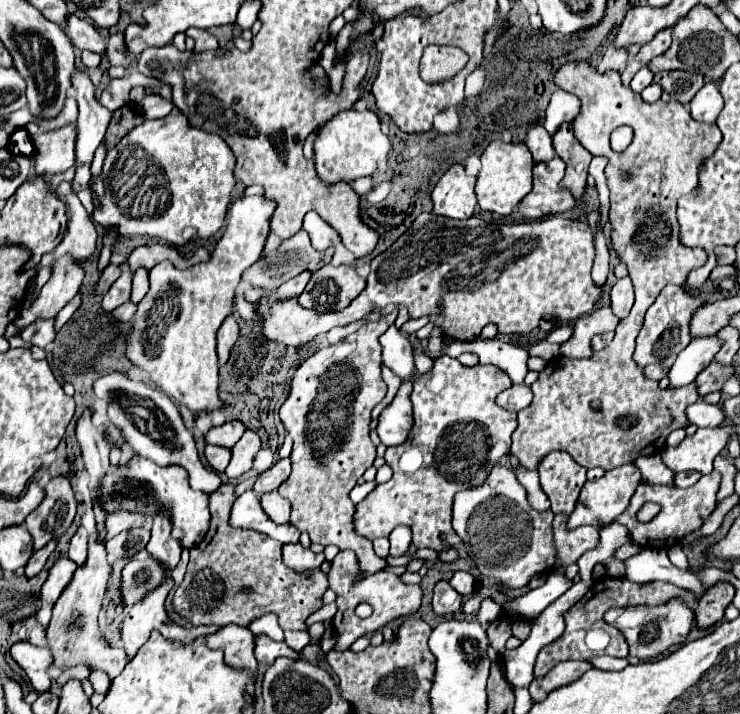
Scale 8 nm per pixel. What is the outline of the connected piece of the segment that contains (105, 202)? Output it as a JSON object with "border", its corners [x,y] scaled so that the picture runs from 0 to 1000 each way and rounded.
{"border":[[[241,153],[214,168],[197,168],[178,179],[146,210],[138,252],[143,272],[124,308],[138,317],[159,317],[162,331],[205,331],[246,345],[259,333],[284,333],[300,317],[316,252],[316,221],[308,202],[254,174]]]}

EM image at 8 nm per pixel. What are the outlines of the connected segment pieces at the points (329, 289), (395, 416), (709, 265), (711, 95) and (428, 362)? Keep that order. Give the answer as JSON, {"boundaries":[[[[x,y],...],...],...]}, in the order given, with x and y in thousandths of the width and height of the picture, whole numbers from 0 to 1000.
{"boundaries":[[[[441,370],[430,381],[422,381],[419,395],[414,398],[411,409],[403,415],[403,426],[408,426],[411,431],[422,431],[427,437],[459,437],[492,406],[492,401],[495,392],[486,389],[476,373]]],[[[558,531],[543,535],[535,557],[511,583],[508,605],[511,605],[519,625],[546,622],[554,602],[557,602],[554,549],[557,549]]],[[[959,359],[957,367],[954,367],[949,375],[932,381],[930,392],[924,395],[924,403],[927,403],[927,406],[941,406],[941,403],[946,403],[946,401],[954,395],[954,389],[957,389],[957,384],[962,381],[965,373],[968,373],[968,359]]],[[[954,115],[951,123],[946,123],[943,132],[935,137],[932,160],[941,171],[965,174],[976,148],[978,148],[978,140],[976,140],[976,132],[970,126],[970,118]]],[[[559,493],[559,501],[562,501],[565,529],[568,529],[568,527],[573,527],[573,524],[578,524],[578,521],[584,518],[584,513],[586,513],[586,504],[584,504],[584,501],[578,501],[578,499],[568,496],[568,493]]]]}

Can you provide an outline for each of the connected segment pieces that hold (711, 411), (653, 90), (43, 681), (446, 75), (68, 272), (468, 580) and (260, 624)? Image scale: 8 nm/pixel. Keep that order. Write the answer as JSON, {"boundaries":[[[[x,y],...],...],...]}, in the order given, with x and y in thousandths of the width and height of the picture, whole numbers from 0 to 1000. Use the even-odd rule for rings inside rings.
{"boundaries":[[[[943,560],[927,571],[927,585],[932,594],[938,594],[943,599],[965,599],[965,597],[976,594],[978,577],[976,577],[973,566],[965,569],[965,566],[954,566],[954,563]]],[[[881,115],[878,120],[873,120],[868,126],[868,140],[870,143],[886,143],[886,140],[892,140],[892,134],[895,134],[895,123],[886,115]]],[[[22,899],[14,908],[14,916],[27,930],[27,936],[35,941],[35,947],[41,950],[41,958],[46,961],[46,966],[59,969],[68,964],[68,950],[62,944],[65,933],[70,930],[68,910],[43,905],[41,899]]],[[[578,64],[568,84],[568,109],[578,118],[595,118],[616,106],[632,90],[630,76],[611,64]]],[[[86,359],[76,370],[70,370],[70,389],[57,401],[51,417],[41,426],[41,431],[30,431],[19,448],[19,457],[32,462],[49,448],[73,445],[108,406],[108,395],[114,389],[114,378],[105,364]]],[[[614,801],[614,807],[608,810],[608,818],[624,835],[638,832],[643,826],[643,812],[641,812],[641,807],[635,801]]],[[[359,860],[359,863],[349,866],[349,868],[343,868],[335,880],[338,880],[346,891],[357,888],[357,891],[362,891],[365,896],[373,896],[373,899],[381,899],[381,896],[384,896],[381,880],[376,877],[376,868],[373,868],[370,860]]]]}

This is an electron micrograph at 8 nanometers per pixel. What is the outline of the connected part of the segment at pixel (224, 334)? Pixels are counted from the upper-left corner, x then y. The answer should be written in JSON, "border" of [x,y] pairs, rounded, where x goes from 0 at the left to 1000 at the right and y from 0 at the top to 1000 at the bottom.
{"border":[[[308,443],[308,445],[303,448],[303,454],[297,457],[297,462],[295,462],[295,510],[297,510],[297,513],[303,513],[303,510],[308,507],[311,490],[314,490],[314,485],[319,482],[322,471],[324,471],[322,454],[319,454],[316,443]]]}

